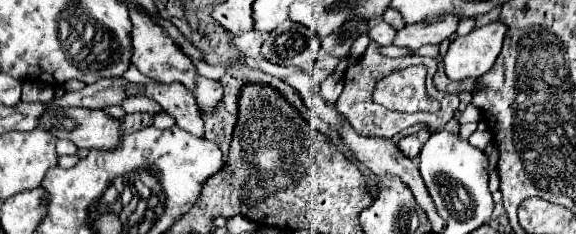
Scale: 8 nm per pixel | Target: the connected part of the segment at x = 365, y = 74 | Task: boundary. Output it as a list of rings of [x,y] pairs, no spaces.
[[[371,43],[367,47],[367,51],[363,53],[363,57],[351,65],[347,71],[345,71],[345,77],[343,77],[343,93],[339,95],[337,103],[335,103],[335,109],[351,123],[351,127],[357,131],[357,133],[363,133],[363,135],[379,135],[379,137],[395,137],[397,133],[401,133],[405,127],[411,127],[413,123],[447,123],[447,121],[439,121],[439,111],[437,113],[399,113],[399,111],[389,111],[381,105],[373,105],[373,89],[375,89],[375,83],[383,77],[387,77],[389,73],[395,73],[395,71],[401,71],[405,67],[411,67],[411,65],[427,65],[427,89],[429,89],[429,95],[435,97],[439,103],[441,103],[441,109],[443,113],[455,113],[457,111],[457,105],[459,105],[459,97],[457,95],[451,95],[447,91],[439,91],[435,89],[433,85],[433,75],[437,71],[437,61],[431,59],[431,57],[401,57],[401,59],[389,59],[389,57],[383,57],[379,55],[379,45],[377,43]]]

